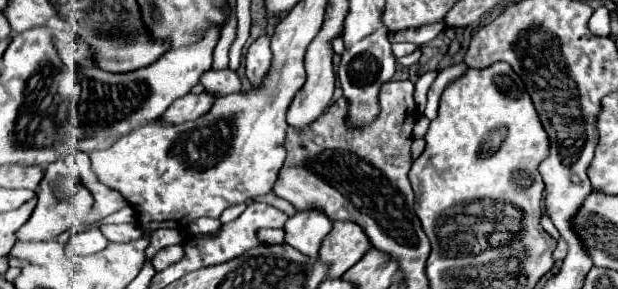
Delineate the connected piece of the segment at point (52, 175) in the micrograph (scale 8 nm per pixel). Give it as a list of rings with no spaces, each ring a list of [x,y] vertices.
[[[64,160],[48,164],[38,186],[38,204],[28,222],[18,230],[18,240],[52,240],[70,228],[78,228],[82,218],[90,212],[92,202],[94,198],[90,190],[80,182],[80,172],[74,166]]]

